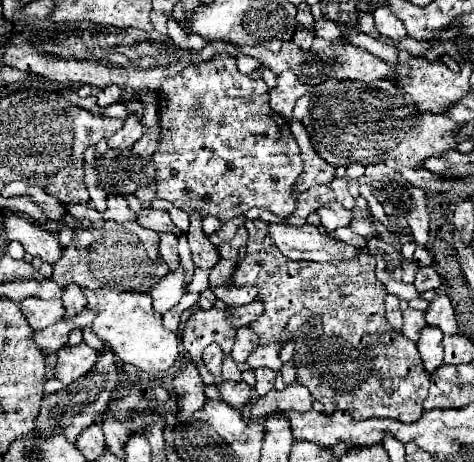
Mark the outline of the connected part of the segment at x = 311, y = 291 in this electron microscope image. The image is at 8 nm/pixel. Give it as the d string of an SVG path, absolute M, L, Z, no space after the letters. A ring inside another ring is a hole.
M246 220L244 226L248 228L248 252L246 258L236 266L232 284L258 288L258 298L264 302L264 312L248 326L260 336L260 344L288 342L288 340L296 344L292 358L298 382L306 386L318 402L324 404L326 414L332 414L336 410L346 410L352 414L354 420L394 418L400 422L416 422L424 412L422 402L428 396L428 386L430 386L428 372L420 362L416 344L404 338L404 334L398 334L386 320L386 310L384 310L386 288L374 274L374 264L376 264L374 256L370 256L368 250L358 250L358 256L350 262L316 264L312 261L290 260L284 254L280 254L278 246L268 238L266 222ZM304 308L310 310L312 316L318 316L318 324L310 330L310 334L304 334L306 330L300 330L300 334L284 338L282 330L286 322L290 320L290 316L298 314Z

